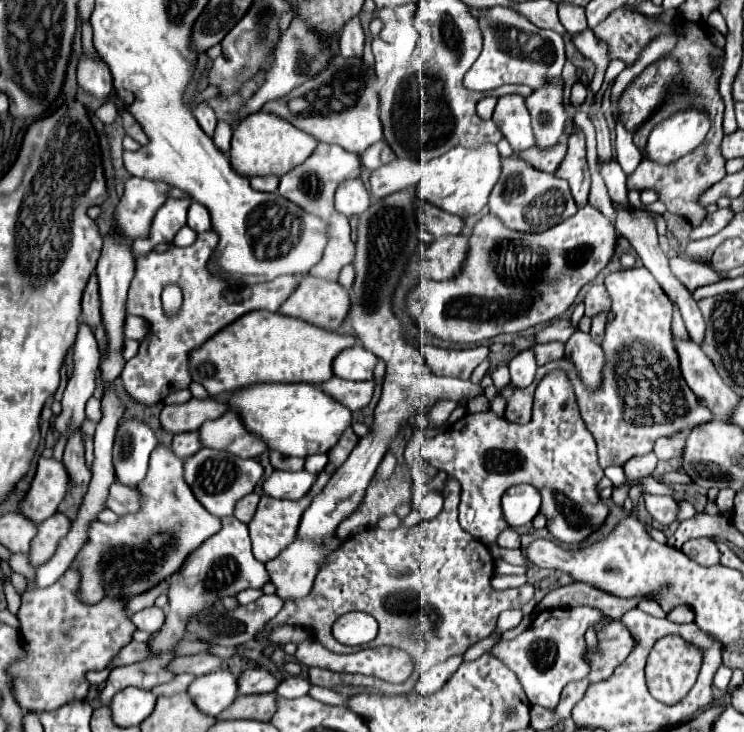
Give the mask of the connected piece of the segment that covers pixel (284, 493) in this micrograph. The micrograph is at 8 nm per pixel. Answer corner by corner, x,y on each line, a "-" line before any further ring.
273,471
269,479
263,481
263,491
275,499
301,499
307,495
317,475
309,471

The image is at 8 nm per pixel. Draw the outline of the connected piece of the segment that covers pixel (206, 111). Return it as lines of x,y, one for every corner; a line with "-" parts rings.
201,103
201,105
197,105
197,107
193,109
193,115
195,115
197,123
201,125
201,129
203,129
209,137
213,137
213,133
215,133
215,123
217,123
213,109

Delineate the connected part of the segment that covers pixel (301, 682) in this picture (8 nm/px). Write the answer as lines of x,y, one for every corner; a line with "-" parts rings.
287,677
285,681
279,683
277,693
279,693
281,697
295,699
295,697
305,697
305,695
309,695
309,689
311,689
309,679
303,679
303,677

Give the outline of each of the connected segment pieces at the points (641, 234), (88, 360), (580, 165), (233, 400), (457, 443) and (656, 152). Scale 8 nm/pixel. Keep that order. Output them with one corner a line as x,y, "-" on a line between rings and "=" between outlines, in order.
613,201
613,207
617,211
617,221
615,221
615,229
625,237
629,239
629,243
635,247
637,255
641,257
643,265
651,271
651,275
657,279
657,283
663,287
663,291
667,293
667,297
671,301
677,303
677,307
681,309
681,315
683,315
683,321
685,321
685,327
689,331
689,337
695,341
695,343
701,343
703,341
703,331
705,331
705,321
701,317
701,311
697,309
697,303
691,299
689,291
671,275
669,271
669,261
665,257
665,253
659,249
657,245
657,229
655,229
655,213
649,211
649,209
627,209
627,213
623,213
623,209
619,209
619,205
615,205
=
85,323
79,325
75,343
73,343
73,377
67,383
63,393
63,411
55,421
55,427
63,435
71,435
85,419
85,403
95,391
99,371
99,349
93,335
93,329
=
581,129
569,137
567,155
565,155
565,159
559,165
559,171
555,175
567,179
577,207
587,205
591,173
589,173
589,165
585,159
585,135
=
259,383
229,397
229,403
241,413
245,427
263,437
265,443
289,457
309,457
327,453
345,429
351,427
351,411
331,399
319,385
311,383
=
563,371
549,373
535,391
535,407
533,417
527,425
515,425
491,411
483,413
467,413
457,423
447,427
445,433
433,437
423,449
421,459
435,467
437,471
445,471
449,477
457,479
461,485
461,503
459,503
459,523
471,533
475,539
483,543
493,543
497,533
501,533
509,525
505,521
501,509
501,498
507,491
507,485
529,483
541,493
541,513
547,517
549,533
561,543
581,543
593,531
605,525
609,517
609,507
601,501
597,485
603,479
603,469
597,463
595,439
587,431
585,423
579,417
579,409
575,403
575,395
571,383
=
703,109
675,111
653,127
647,143
647,155
662,165
677,161
699,147
703,137
707,137
709,127
711,119

